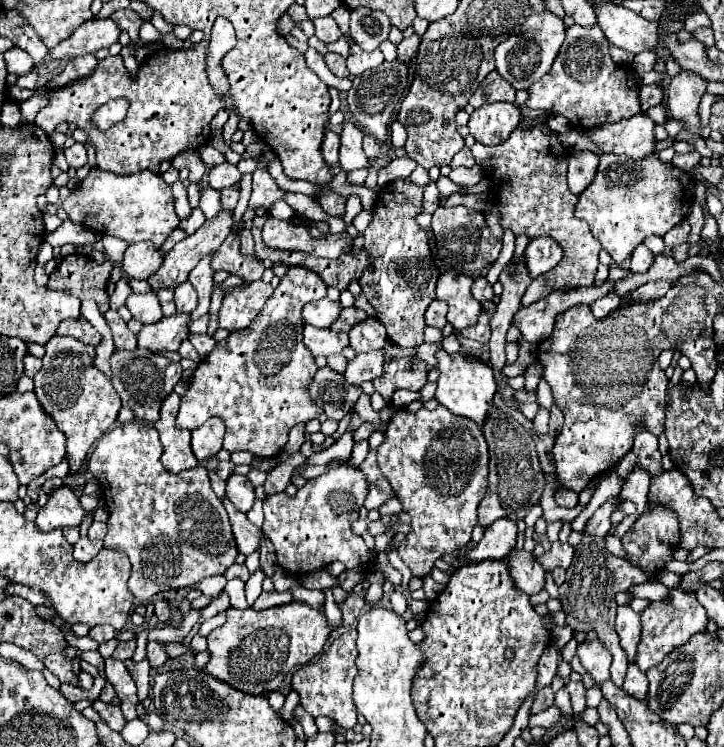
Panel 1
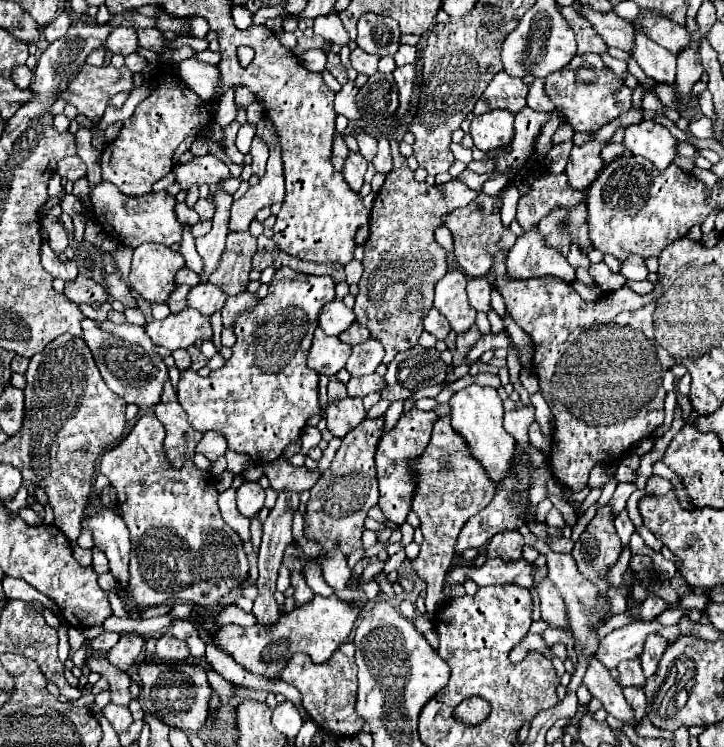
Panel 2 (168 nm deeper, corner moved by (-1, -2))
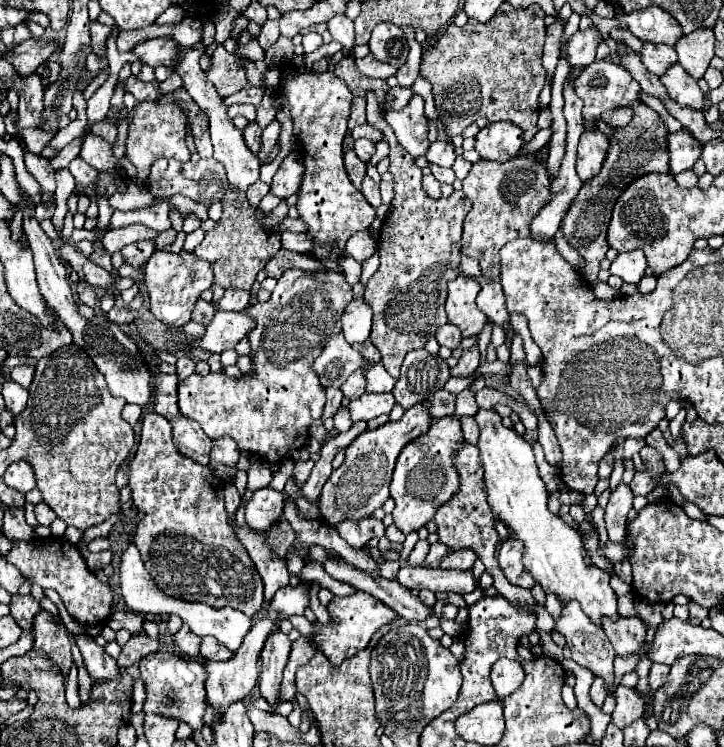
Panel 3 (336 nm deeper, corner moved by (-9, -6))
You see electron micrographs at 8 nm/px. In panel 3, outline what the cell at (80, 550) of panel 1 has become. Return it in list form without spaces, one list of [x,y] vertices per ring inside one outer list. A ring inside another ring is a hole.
[[[84,549],[84,551],[82,551],[82,557],[84,557],[84,561],[88,563],[90,569],[104,569],[104,567],[112,561],[110,549],[106,549],[106,551],[102,551],[102,553],[90,553],[88,549]]]

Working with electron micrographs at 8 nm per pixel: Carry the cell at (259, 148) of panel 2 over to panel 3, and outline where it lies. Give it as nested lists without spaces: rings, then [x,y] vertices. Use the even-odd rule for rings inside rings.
[[[272,121],[266,129],[264,129],[264,133],[262,133],[262,151],[260,151],[260,159],[264,159],[272,149],[274,149],[274,145],[276,145],[276,141],[278,141],[278,135],[280,135],[280,123],[278,121]]]

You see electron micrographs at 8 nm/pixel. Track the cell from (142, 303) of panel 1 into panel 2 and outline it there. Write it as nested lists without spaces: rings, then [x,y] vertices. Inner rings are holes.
[[[114,273],[114,275],[104,275],[104,281],[106,281],[106,289],[108,289],[108,293],[114,297],[114,299],[118,299],[124,307],[138,307],[136,305],[136,299],[132,297],[132,293],[130,293],[130,287],[120,279],[120,275],[118,273]]]

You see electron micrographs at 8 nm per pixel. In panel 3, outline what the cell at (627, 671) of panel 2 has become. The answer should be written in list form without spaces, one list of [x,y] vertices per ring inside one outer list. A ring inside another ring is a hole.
[[[620,685],[614,697],[616,697],[616,709],[612,713],[612,723],[618,729],[626,729],[644,715],[644,701],[636,695],[634,689]]]

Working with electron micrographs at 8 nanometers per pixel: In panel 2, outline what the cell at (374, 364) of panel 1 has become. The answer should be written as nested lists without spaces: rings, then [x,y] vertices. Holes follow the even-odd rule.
[[[372,373],[372,375],[362,375],[362,377],[352,377],[348,383],[346,383],[346,389],[348,389],[348,395],[354,395],[354,397],[364,397],[372,391],[380,391],[384,389],[386,383],[384,383],[384,377]]]

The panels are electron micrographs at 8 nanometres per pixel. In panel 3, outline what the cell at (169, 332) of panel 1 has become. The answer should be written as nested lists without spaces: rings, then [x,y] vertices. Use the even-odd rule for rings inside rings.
[[[218,311],[212,323],[206,327],[206,335],[202,339],[190,341],[190,345],[208,349],[210,353],[222,353],[226,349],[234,349],[236,343],[246,339],[254,327],[256,321],[250,315]]]

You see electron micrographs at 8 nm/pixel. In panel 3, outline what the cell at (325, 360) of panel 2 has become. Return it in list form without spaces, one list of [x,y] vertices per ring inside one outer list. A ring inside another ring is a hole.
[[[338,333],[328,341],[322,355],[314,361],[314,369],[320,377],[322,387],[340,389],[348,375],[358,371],[362,363],[362,355],[344,339],[342,333]]]

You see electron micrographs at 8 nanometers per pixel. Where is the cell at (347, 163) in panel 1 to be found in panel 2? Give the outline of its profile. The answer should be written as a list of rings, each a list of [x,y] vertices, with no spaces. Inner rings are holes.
[[[350,151],[350,155],[344,161],[344,169],[342,175],[346,179],[346,183],[350,185],[352,191],[360,191],[362,183],[364,183],[364,173],[368,169],[368,161],[358,153],[358,151]]]

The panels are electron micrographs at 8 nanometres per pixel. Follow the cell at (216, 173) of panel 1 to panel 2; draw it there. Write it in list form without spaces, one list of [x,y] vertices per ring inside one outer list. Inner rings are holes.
[[[214,155],[194,157],[186,165],[178,163],[174,167],[174,171],[176,171],[176,181],[182,185],[182,189],[188,189],[194,183],[214,185],[214,183],[220,183],[220,181],[230,177],[228,165],[224,161],[220,161],[220,159],[216,159]]]

